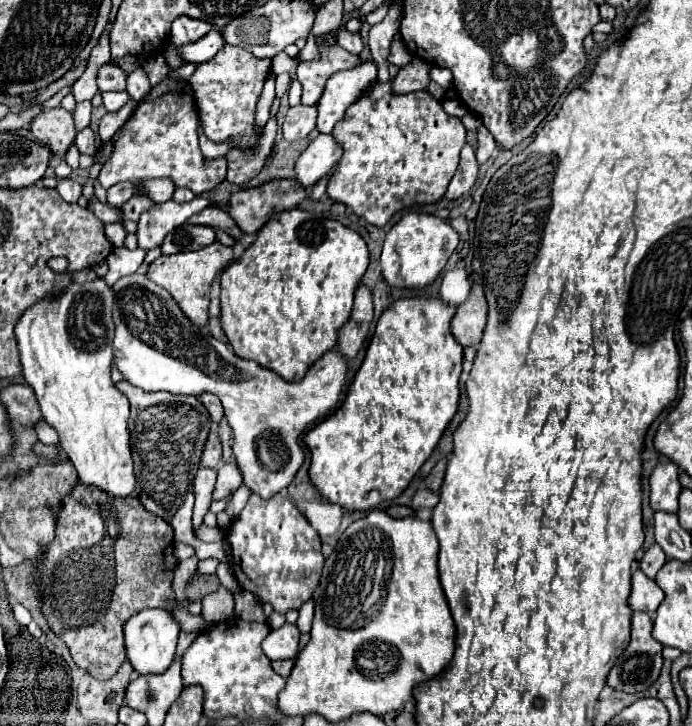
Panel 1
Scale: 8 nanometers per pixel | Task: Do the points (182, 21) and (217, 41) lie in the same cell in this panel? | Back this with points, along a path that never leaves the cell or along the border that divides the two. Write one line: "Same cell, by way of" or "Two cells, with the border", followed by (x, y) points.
Two cells, with the border (175, 48), (179, 46), (184, 46), (185, 44), (190, 44), (191, 42), (197, 42), (197, 40), (204, 38), (213, 28)

